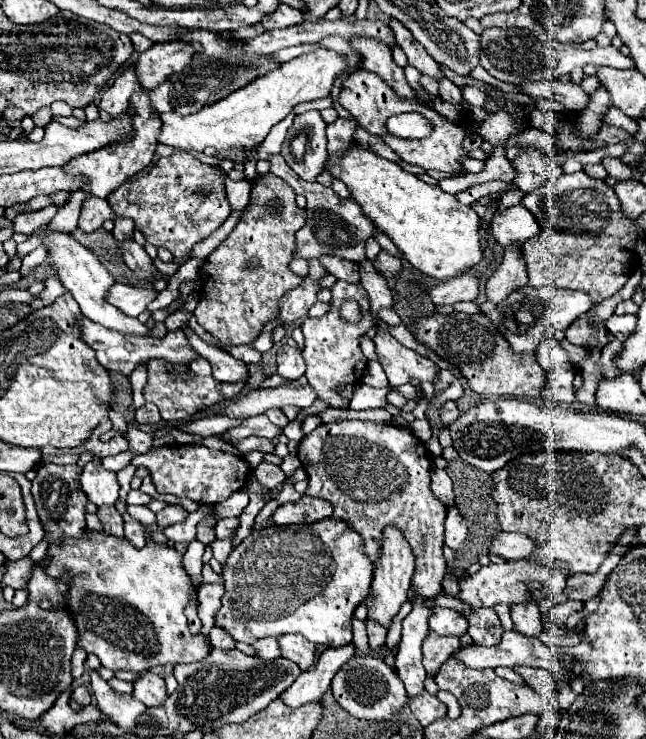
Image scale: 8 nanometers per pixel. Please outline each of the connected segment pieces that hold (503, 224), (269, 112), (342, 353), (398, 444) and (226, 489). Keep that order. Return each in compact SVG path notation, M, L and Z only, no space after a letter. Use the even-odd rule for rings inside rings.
M523 204L497 212L491 222L491 234L495 242L499 242L505 248L515 242L525 242L537 236L537 232L539 226L535 222L535 216Z
M317 48L309 54L301 54L285 64L279 64L265 76L251 80L247 86L231 92L227 98L205 106L197 114L161 114L163 128L159 134L161 144L185 148L185 150L203 150L207 146L215 150L229 148L253 148L259 146L269 130L281 122L293 106L301 102L313 102L331 94L335 78L347 68L347 58L339 56L335 50Z
M337 280L335 286L331 288L331 302L329 304L331 304L331 308L323 318L309 318L309 320L303 320L303 324L301 324L303 336L305 336L305 348L303 348L303 358L307 364L305 376L307 376L309 384L317 390L319 398L323 398L329 406L347 408L347 402L341 402L341 398L337 398L337 394L333 394L333 388L339 384L355 384L361 380L367 360L361 352L359 338L363 334L367 334L369 328L375 326L375 320L369 314L369 296L367 296L367 290L363 288L361 282L351 284L345 280ZM345 298L353 298L353 300L361 302L363 320L359 324L347 324L339 318L339 304Z
M363 420L319 424L300 441L297 457L309 476L305 494L329 500L333 504L333 516L351 522L363 536L365 552L373 562L379 560L383 530L387 526L401 530L415 554L415 572L411 580L415 590L413 610L403 620L403 636L395 656L397 676L403 680L407 696L415 698L423 692L423 682L427 678L421 664L421 644L429 634L427 622L433 614L427 602L439 596L441 580L447 570L441 550L447 506L431 490L433 458L411 430Z
M169 444L151 448L145 454L137 454L131 464L135 468L145 466L149 470L149 476L161 494L175 494L183 498L191 498L201 504L219 504L225 498L229 498L233 492L241 490L247 482L247 476L251 474L251 468L247 462L235 454L215 452L205 446L185 446L185 444Z

